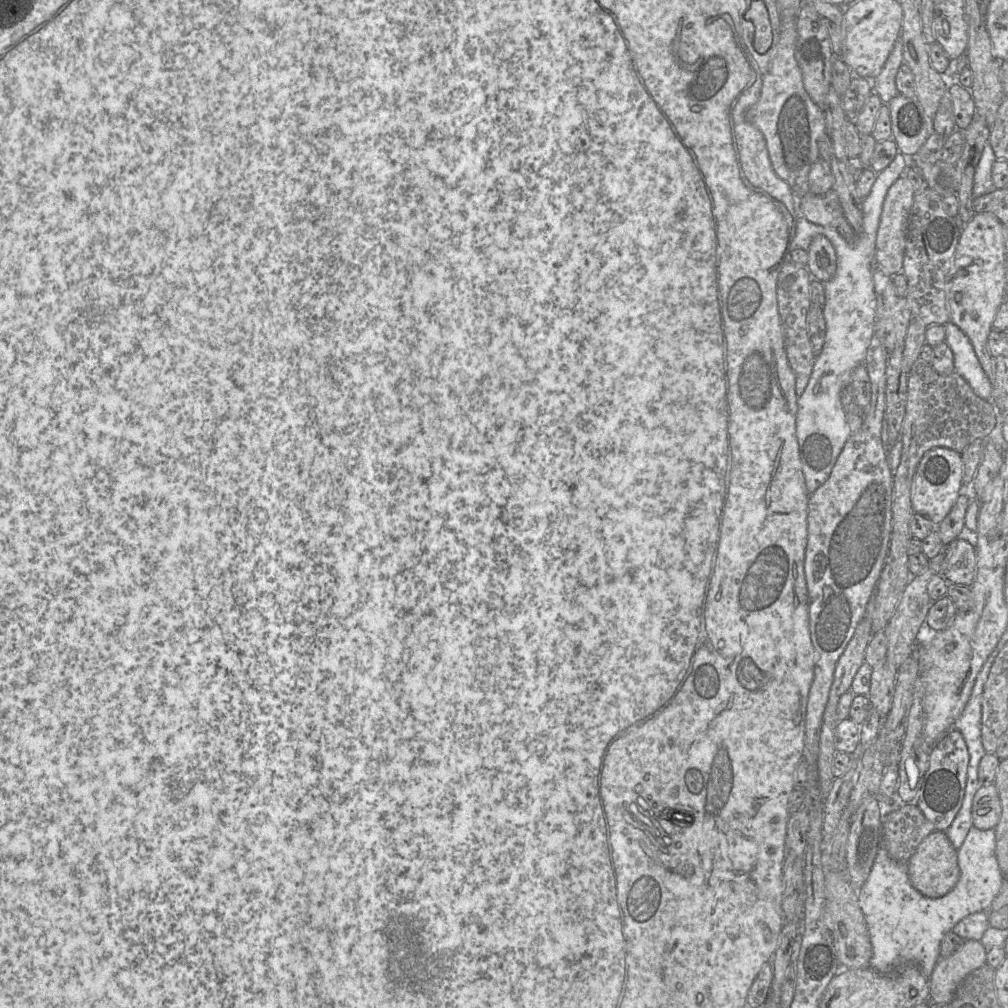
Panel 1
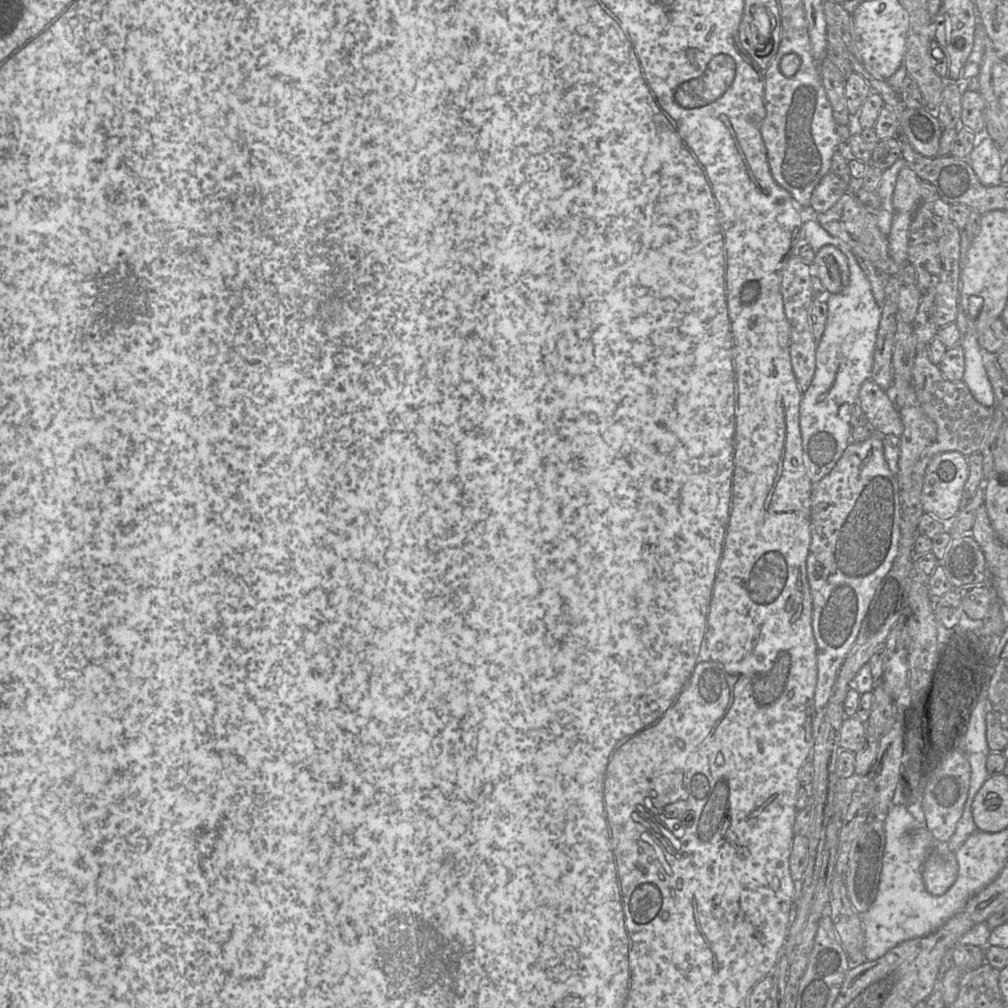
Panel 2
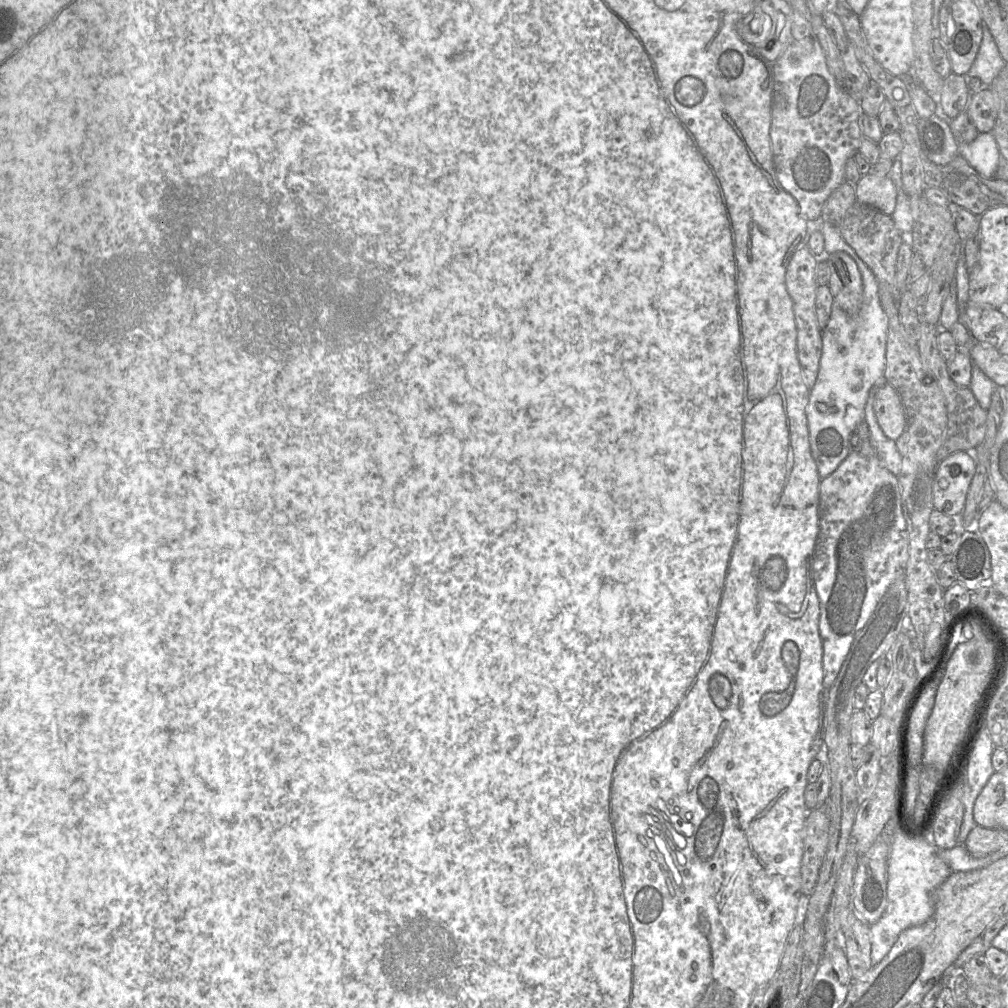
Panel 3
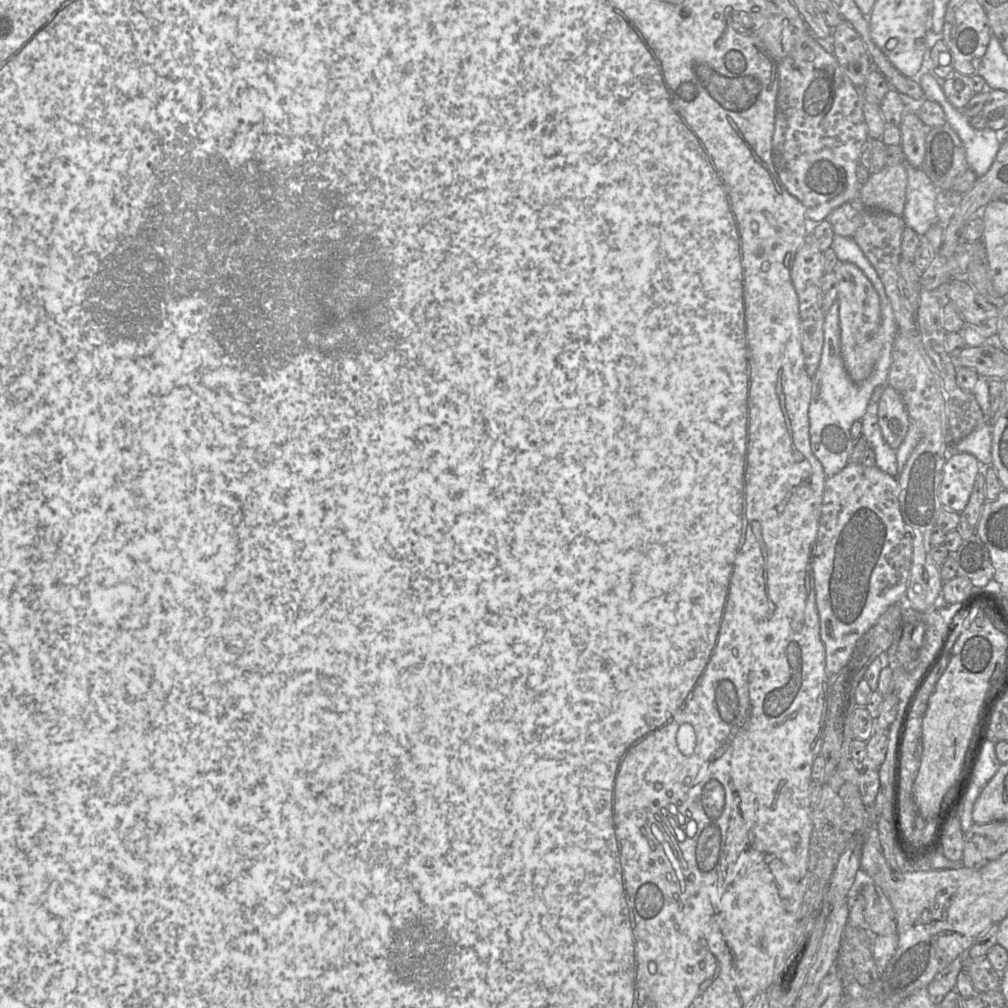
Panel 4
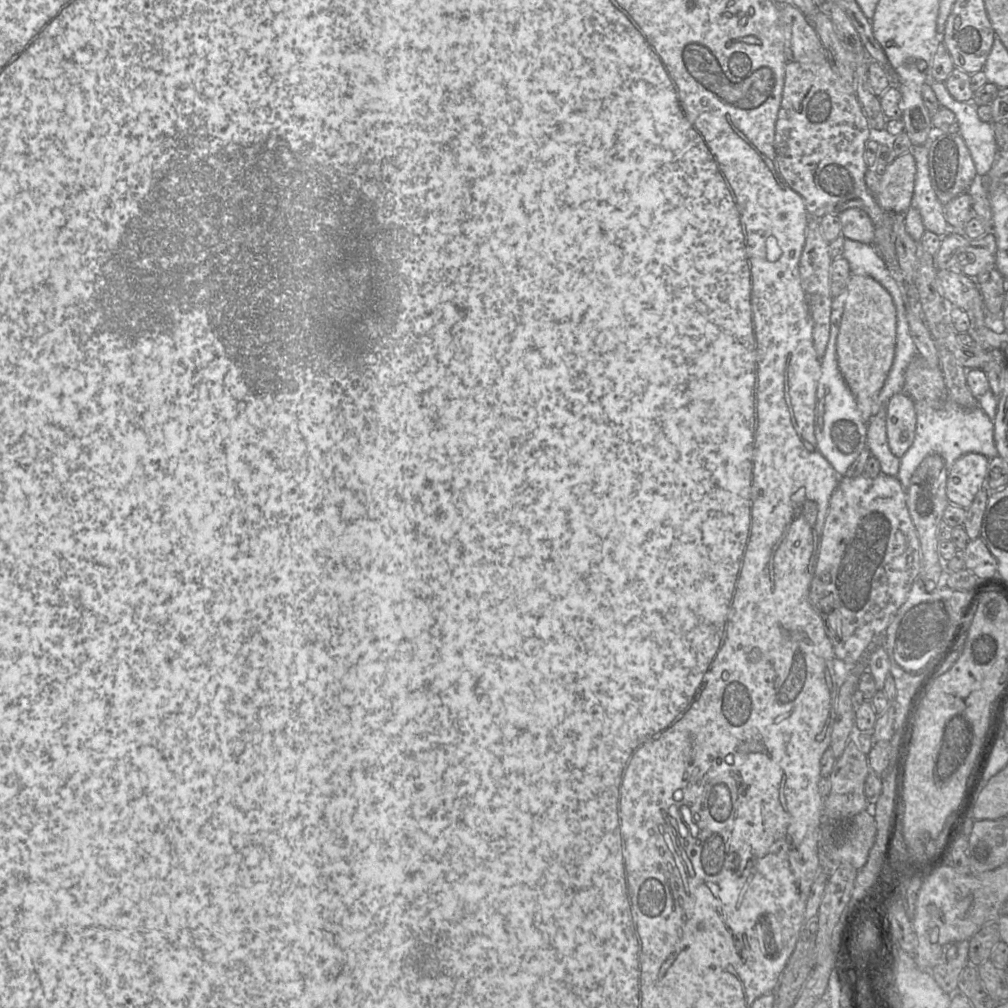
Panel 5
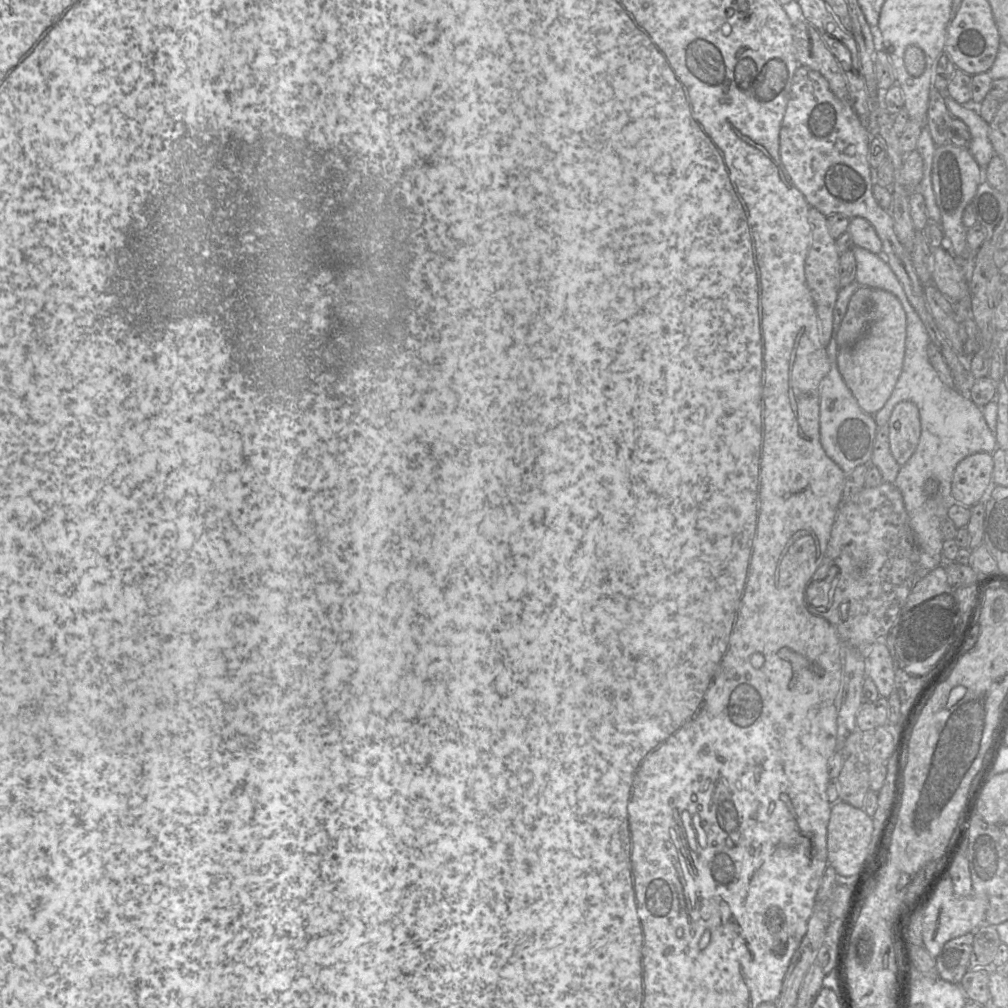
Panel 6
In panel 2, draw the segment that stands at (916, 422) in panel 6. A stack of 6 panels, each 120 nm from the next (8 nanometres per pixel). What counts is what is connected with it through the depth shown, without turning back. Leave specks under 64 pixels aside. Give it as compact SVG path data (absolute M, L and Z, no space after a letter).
M872 379L866 380L859 390L861 408L874 431L881 436L903 433L903 423L892 400Z

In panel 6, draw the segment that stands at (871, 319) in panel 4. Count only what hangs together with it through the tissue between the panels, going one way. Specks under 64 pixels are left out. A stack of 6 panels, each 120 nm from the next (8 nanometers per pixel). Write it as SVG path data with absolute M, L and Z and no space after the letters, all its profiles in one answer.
M872 289L872 322L860 340L847 348L838 348L838 370L857 400L860 408L869 415L875 415L890 398L903 368L906 343L906 314L898 298L890 292Z

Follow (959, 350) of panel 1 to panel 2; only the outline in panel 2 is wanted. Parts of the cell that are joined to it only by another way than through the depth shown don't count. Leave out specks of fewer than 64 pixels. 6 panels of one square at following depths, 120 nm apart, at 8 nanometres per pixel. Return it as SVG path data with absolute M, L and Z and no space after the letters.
M976 333L962 335L959 345L963 348L965 360L962 381L980 404L994 408L997 402L986 371L986 354L978 344Z

